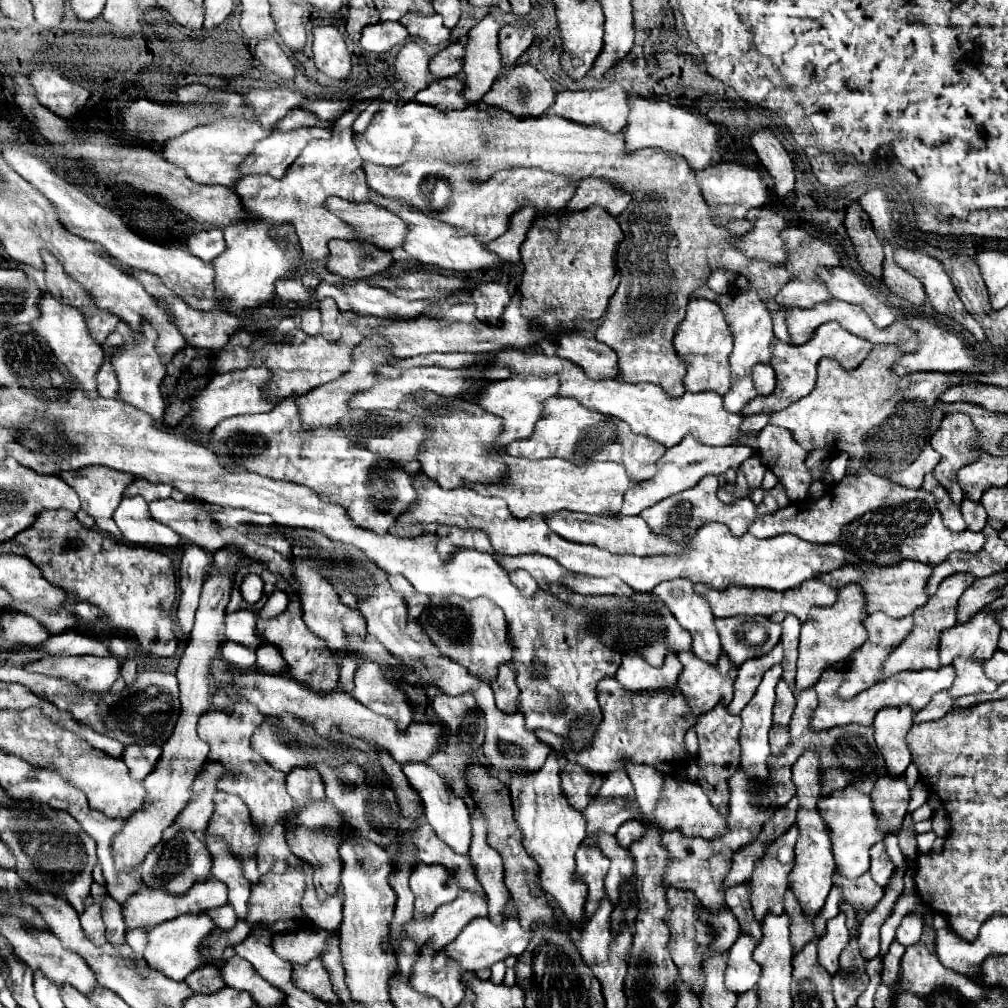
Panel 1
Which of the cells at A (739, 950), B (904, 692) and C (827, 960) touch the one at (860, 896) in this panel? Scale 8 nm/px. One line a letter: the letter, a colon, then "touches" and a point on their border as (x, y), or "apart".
A: apart
B: apart
C: touches (845, 922)

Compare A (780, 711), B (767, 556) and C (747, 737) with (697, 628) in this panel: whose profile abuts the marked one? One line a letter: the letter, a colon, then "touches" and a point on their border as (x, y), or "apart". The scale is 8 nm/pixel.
A: apart
B: touches (672, 579)
C: apart

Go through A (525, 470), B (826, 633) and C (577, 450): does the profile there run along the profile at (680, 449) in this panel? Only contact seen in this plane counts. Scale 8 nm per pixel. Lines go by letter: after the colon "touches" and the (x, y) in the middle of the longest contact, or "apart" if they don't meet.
A: touches (624, 496)
B: apart
C: touches (657, 467)

